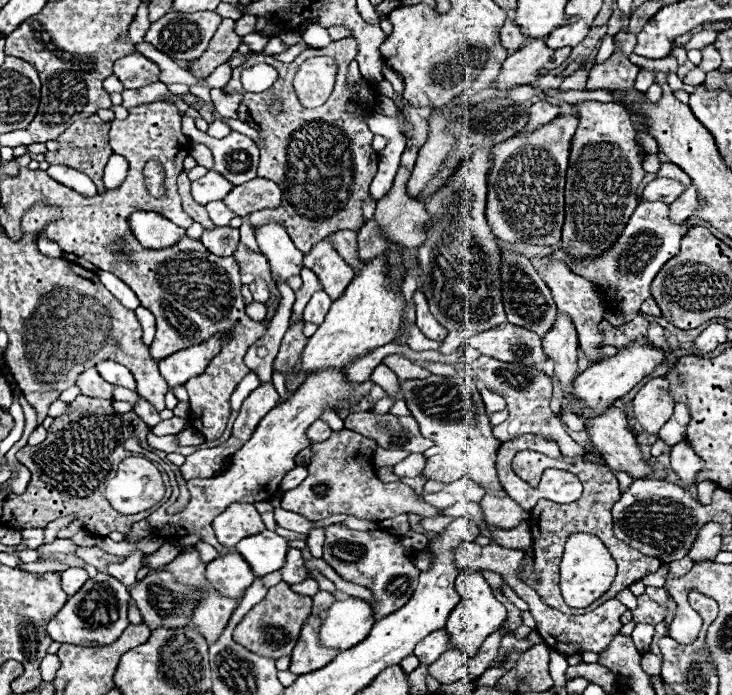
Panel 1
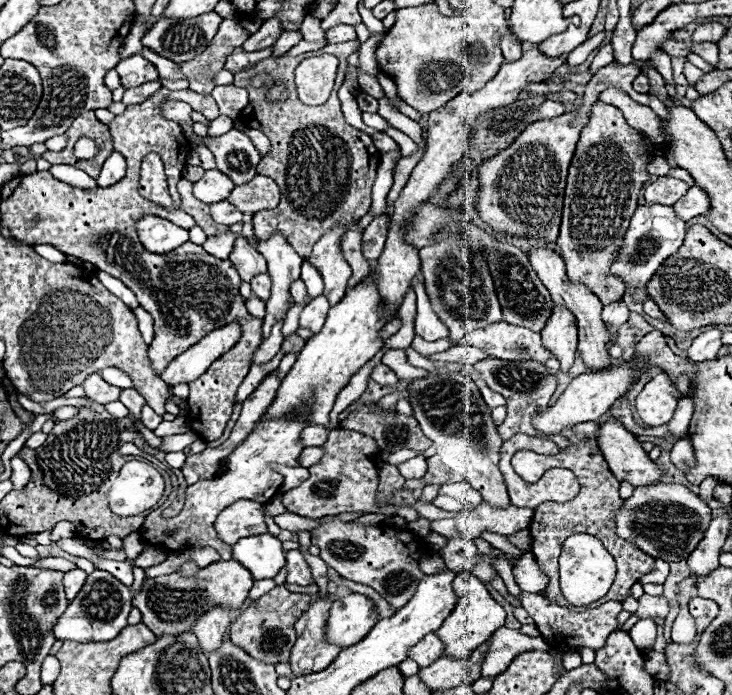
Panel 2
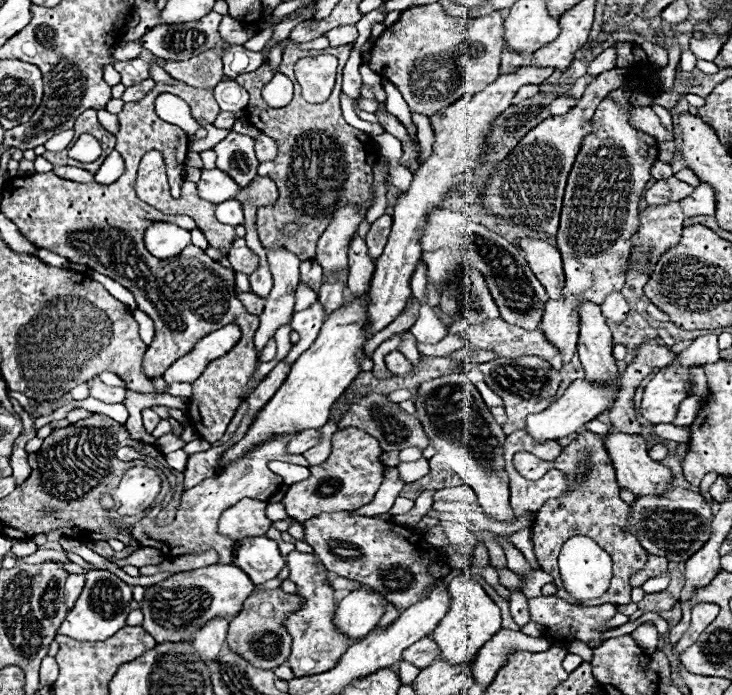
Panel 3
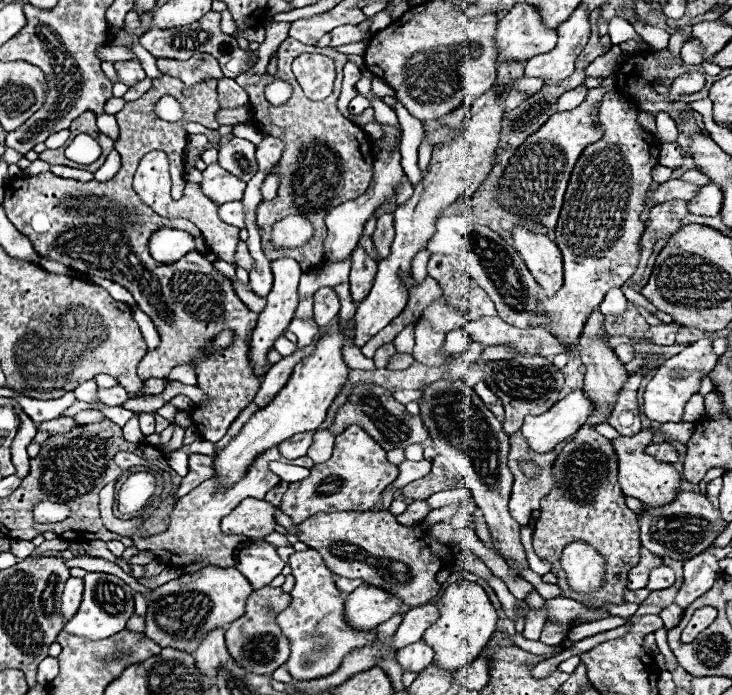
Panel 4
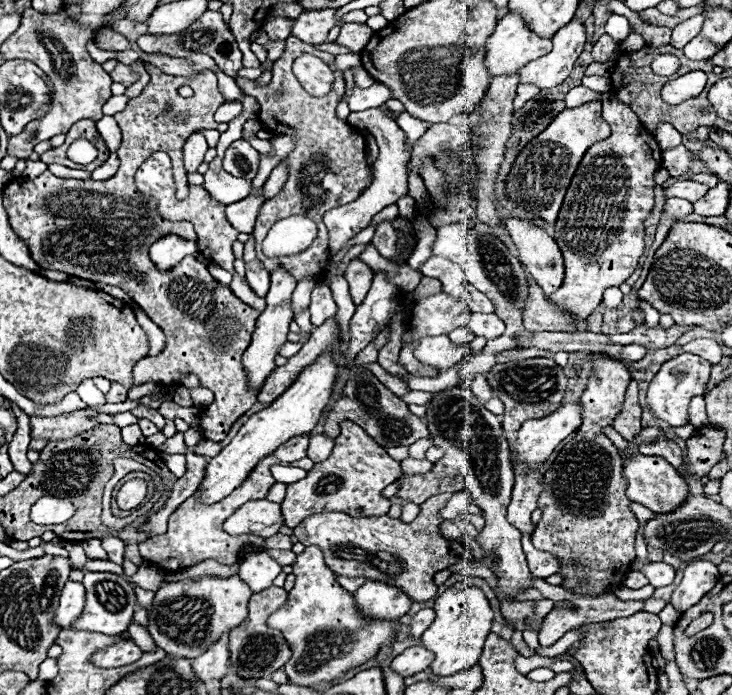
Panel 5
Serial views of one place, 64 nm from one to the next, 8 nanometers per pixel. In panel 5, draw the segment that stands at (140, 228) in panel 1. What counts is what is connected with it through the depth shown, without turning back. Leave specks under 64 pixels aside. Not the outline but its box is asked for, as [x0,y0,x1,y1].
[150,234,196,270]

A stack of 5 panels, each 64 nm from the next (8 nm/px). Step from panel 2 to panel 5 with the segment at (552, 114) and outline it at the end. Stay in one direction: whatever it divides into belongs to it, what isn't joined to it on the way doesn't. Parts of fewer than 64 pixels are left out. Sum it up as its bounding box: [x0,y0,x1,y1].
[566,86,602,108]

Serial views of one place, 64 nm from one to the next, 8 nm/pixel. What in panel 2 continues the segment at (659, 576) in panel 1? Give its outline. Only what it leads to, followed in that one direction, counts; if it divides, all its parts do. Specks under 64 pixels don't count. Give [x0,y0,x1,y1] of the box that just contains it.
[638,558,670,584]

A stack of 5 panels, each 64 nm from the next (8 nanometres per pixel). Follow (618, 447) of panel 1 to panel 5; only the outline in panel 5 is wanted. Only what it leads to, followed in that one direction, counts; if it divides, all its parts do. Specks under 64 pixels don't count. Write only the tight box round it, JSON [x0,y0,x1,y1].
[624,426,690,514]

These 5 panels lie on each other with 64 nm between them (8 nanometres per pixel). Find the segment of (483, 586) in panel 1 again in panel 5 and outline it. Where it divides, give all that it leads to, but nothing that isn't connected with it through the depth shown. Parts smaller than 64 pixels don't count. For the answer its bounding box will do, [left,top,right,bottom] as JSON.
[420,582,494,676]

